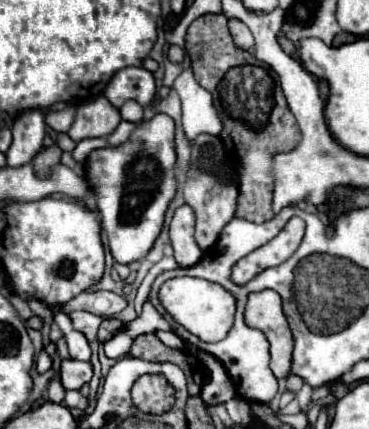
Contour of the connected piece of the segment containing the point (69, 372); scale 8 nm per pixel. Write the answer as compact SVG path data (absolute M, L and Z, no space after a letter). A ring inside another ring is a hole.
M62 360L62 368L60 368L60 378L66 390L80 390L82 384L90 382L94 370L92 364L86 360Z

